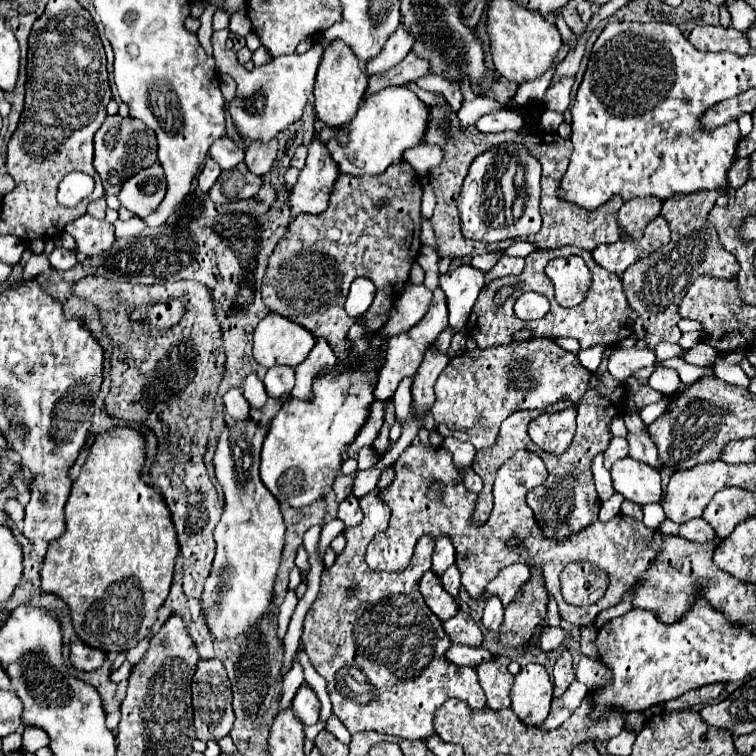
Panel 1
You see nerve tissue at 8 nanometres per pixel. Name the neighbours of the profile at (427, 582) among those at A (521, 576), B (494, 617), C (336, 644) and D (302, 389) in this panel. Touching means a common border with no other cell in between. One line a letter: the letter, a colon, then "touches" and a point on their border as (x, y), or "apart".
A: apart
B: apart
C: touches (423, 598)
D: apart

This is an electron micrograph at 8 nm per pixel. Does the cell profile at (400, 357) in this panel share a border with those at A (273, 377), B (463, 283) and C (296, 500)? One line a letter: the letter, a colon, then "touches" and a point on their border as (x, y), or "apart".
A: apart
B: touches (445, 304)
C: touches (376, 385)

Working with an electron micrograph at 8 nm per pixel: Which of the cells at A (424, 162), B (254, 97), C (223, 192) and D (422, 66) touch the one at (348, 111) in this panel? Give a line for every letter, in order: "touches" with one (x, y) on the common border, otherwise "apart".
A: apart
B: touches (318, 65)
C: apart
D: touches (367, 87)

